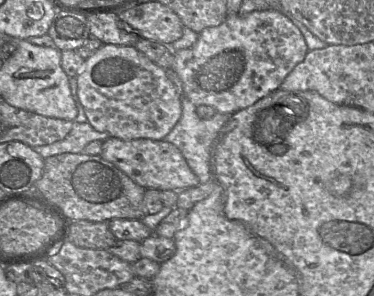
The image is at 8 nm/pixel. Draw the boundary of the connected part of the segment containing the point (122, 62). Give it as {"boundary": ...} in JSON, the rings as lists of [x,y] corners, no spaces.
{"boundary":[[[103,44],[94,54],[85,59],[82,65],[82,71],[77,75],[77,91],[80,102],[84,108],[84,112],[90,125],[99,132],[107,132],[110,136],[114,136],[123,140],[133,140],[138,138],[146,138],[152,140],[163,140],[163,138],[172,130],[182,115],[182,96],[179,95],[174,84],[166,75],[166,69],[152,62],[143,53],[138,51],[135,46]]]}

